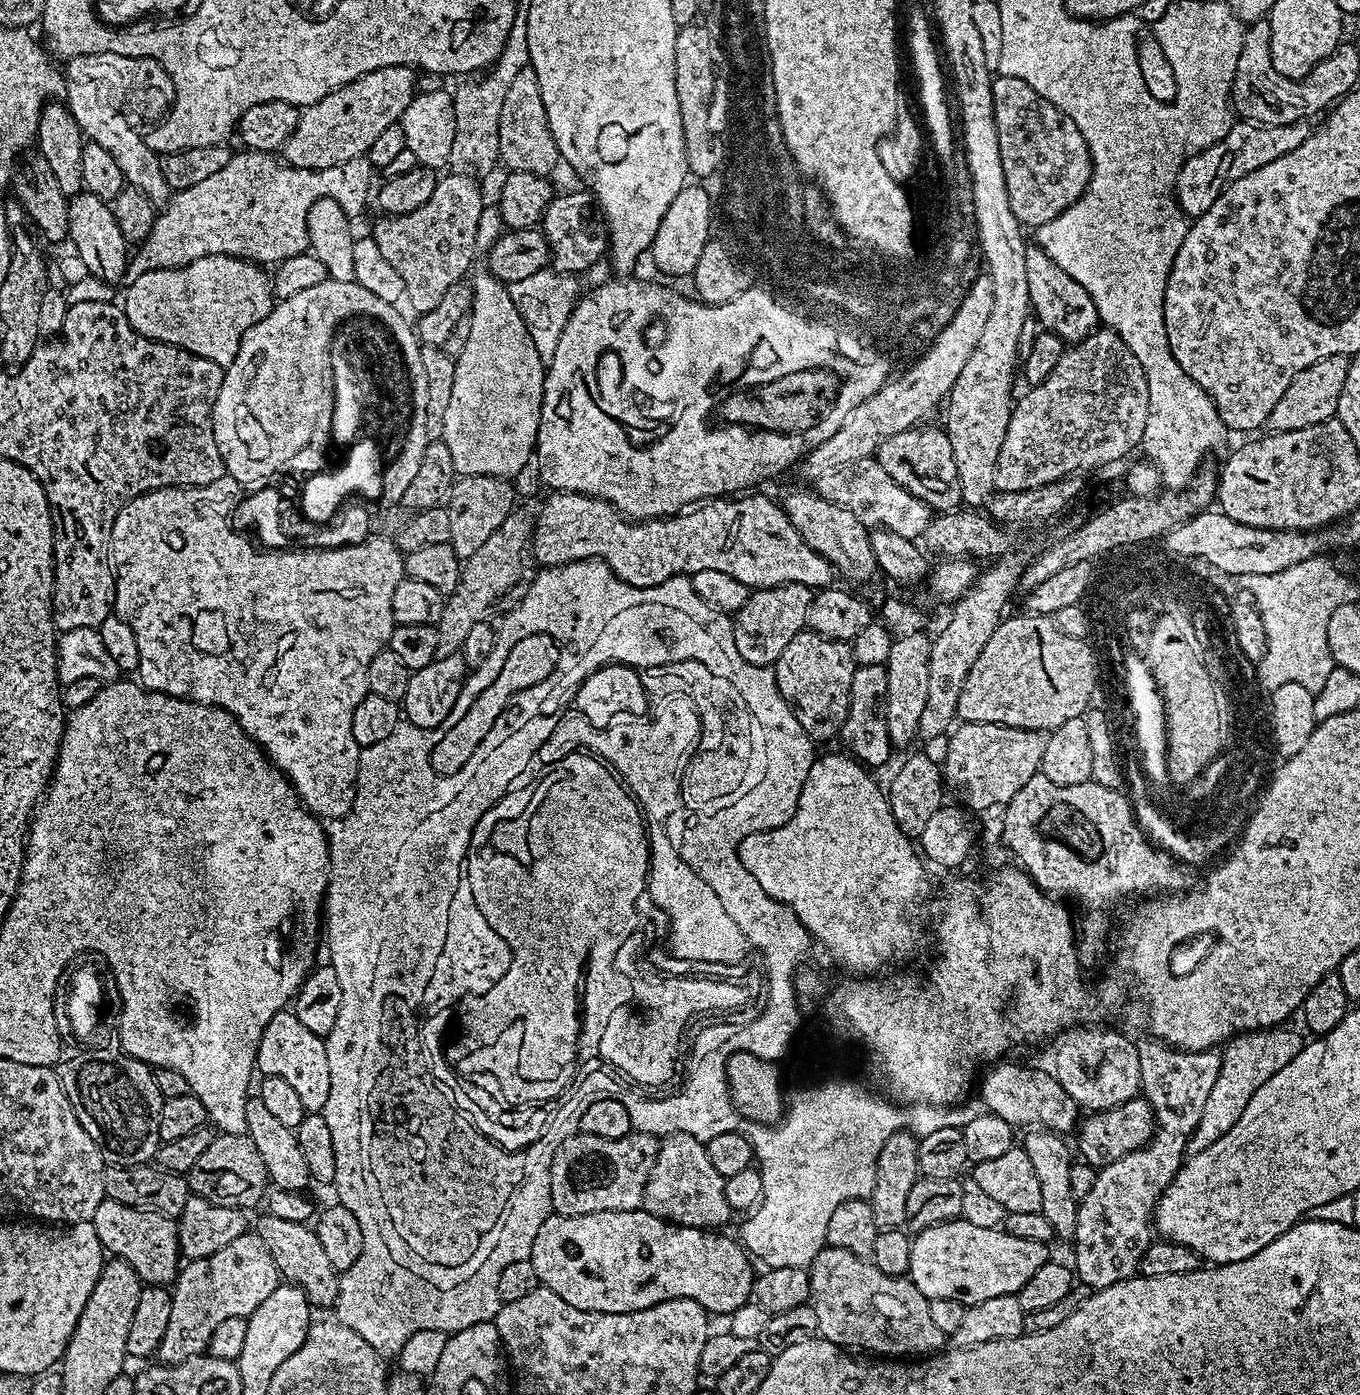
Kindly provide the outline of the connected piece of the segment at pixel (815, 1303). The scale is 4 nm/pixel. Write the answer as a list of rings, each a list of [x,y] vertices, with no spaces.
[[[831,1246],[821,1248],[806,1271],[808,1295],[814,1318],[817,1319],[816,1331],[832,1344],[860,1354],[873,1352],[876,1356],[896,1356],[892,1358],[924,1358],[929,1354],[939,1353],[945,1347],[946,1333],[934,1326],[934,1321],[930,1319],[929,1300],[913,1286],[911,1280],[882,1274],[882,1270],[878,1270],[876,1265],[865,1257],[855,1256],[849,1251]]]

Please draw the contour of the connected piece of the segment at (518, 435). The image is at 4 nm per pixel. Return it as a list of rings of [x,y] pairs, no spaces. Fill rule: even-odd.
[[[482,270],[476,277],[471,277],[472,285],[472,311],[470,313],[470,336],[466,339],[466,346],[463,346],[460,356],[455,357],[456,369],[454,370],[454,390],[450,390],[450,398],[442,408],[442,439],[446,446],[450,446],[450,458],[454,458],[454,466],[460,476],[503,476],[505,478],[515,477],[515,472],[523,470],[534,456],[536,446],[536,435],[540,425],[540,407],[544,401],[544,374],[546,371],[545,361],[541,360],[538,350],[534,348],[534,342],[528,333],[526,322],[514,306],[514,298],[510,298],[507,287],[488,270]]]

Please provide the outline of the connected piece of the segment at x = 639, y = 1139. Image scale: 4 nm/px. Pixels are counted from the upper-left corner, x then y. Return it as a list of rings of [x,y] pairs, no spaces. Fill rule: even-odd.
[[[577,1131],[560,1145],[555,1145],[550,1166],[550,1194],[552,1211],[560,1218],[579,1218],[595,1212],[635,1212],[644,1203],[646,1182],[654,1170],[660,1140],[648,1132],[631,1131],[628,1135],[611,1140],[598,1138],[588,1132]]]

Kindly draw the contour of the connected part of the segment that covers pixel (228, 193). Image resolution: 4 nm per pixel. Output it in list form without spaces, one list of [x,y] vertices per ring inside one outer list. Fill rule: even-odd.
[[[251,150],[237,151],[211,178],[198,182],[195,186],[182,188],[171,193],[170,199],[157,215],[150,234],[143,244],[135,249],[130,260],[133,277],[147,272],[160,274],[163,268],[184,268],[203,256],[237,256],[240,260],[257,260],[260,264],[275,266],[294,254],[309,251],[307,234],[307,214],[319,199],[333,199],[341,204],[349,218],[370,204],[368,187],[372,184],[374,169],[367,155],[350,158],[350,162],[330,166],[322,170],[295,168],[292,164],[281,162],[275,155]]]

